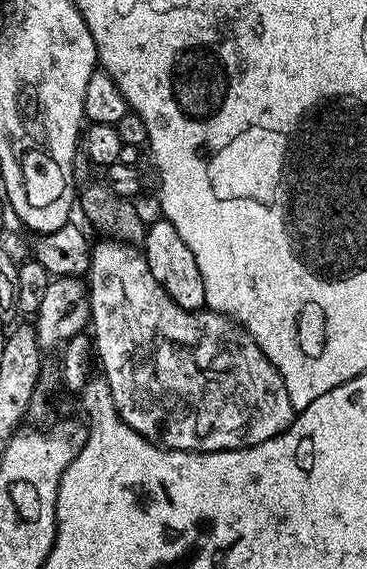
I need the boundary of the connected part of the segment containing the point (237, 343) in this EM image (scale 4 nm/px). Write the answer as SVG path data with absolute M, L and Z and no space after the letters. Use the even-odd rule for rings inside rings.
M101 238L92 245L87 273L87 291L89 293L89 315L91 317L91 339L95 345L96 355L105 356L104 379L109 381L109 389L113 395L115 406L127 422L139 434L143 434L155 444L163 448L174 448L180 452L230 452L236 448L250 448L259 442L267 442L267 438L275 438L283 430L287 430L293 422L295 409L291 406L291 398L287 398L287 386L283 386L283 378L275 370L275 366L265 355L263 350L251 338L246 328L236 324L222 312L202 310L188 312L179 306L155 282L151 270L145 261L145 253L140 247L122 244L119 240Z

